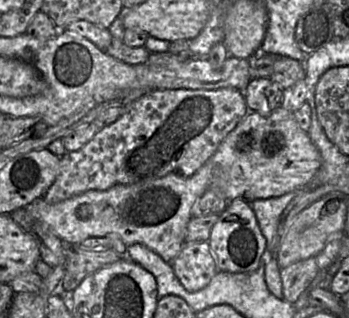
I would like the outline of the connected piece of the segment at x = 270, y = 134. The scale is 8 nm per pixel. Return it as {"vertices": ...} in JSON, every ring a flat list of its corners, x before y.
{"vertices":[[279,106,275,110,263,109,263,113,252,111,249,112,236,127,224,138,220,143,217,150,213,155,191,176,183,176,176,172,170,172,167,175,160,178,147,178,138,183,131,185,116,184,106,190,88,190,82,194,73,196,55,204,47,203,42,197,34,200,25,208,27,211,37,220,45,223,63,242,69,242,74,244,80,244,82,241,89,237,103,237,110,233,117,234,126,246,132,244,142,244,155,253,157,253,165,262,171,264,175,257,181,251,184,243,187,231,187,225,192,218,192,207,197,199,210,187,218,187,228,201,234,199,241,199,248,203,257,199,267,199,271,197,282,196,288,192,296,189,303,189,307,185,314,175,317,173,321,166,321,155,317,147,313,144,312,140,308,136,308,132,303,131,297,123,294,112,289,111,282,106]]}

